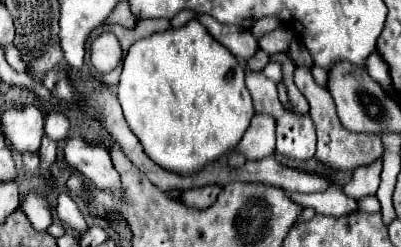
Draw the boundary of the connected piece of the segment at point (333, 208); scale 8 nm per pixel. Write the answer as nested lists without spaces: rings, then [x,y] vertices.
[[[331,186],[325,192],[315,194],[289,194],[289,200],[301,208],[313,208],[323,216],[343,216],[357,210],[357,202],[345,196],[339,186]]]

